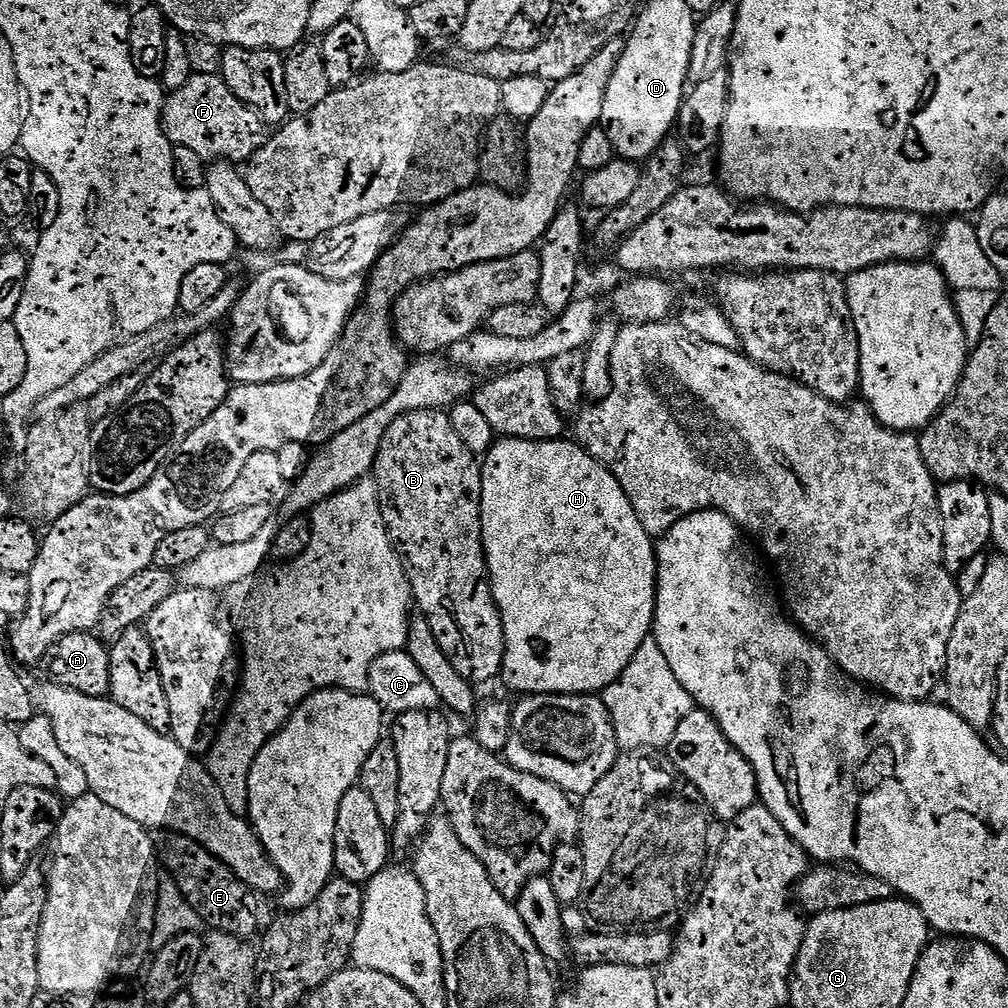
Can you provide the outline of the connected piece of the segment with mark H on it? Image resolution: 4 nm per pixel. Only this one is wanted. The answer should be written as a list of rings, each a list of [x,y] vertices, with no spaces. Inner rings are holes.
[[[500,438],[493,443],[490,451],[486,453],[482,460],[482,506],[480,507],[480,527],[484,530],[484,557],[488,560],[488,575],[492,581],[492,593],[496,596],[496,605],[500,607],[500,613],[504,619],[504,633],[506,634],[506,651],[504,651],[504,671],[503,679],[508,679],[508,684],[514,691],[520,692],[524,696],[586,696],[589,694],[603,693],[605,688],[610,687],[614,681],[623,674],[626,666],[630,666],[630,662],[634,658],[634,654],[638,654],[642,642],[646,642],[648,636],[653,635],[654,625],[656,623],[656,544],[653,537],[648,535],[646,529],[642,526],[642,522],[638,518],[638,514],[634,510],[634,506],[630,502],[630,498],[626,494],[626,490],[622,490],[622,486],[618,482],[618,478],[604,464],[600,464],[595,460],[585,448],[580,447],[579,443],[573,442],[571,439],[561,438],[558,440],[509,440]]]

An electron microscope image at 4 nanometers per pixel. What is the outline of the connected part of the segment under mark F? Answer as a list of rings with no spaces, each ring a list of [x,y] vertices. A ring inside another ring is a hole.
[[[202,73],[200,75],[190,75],[188,81],[169,95],[164,101],[164,133],[177,149],[185,148],[188,152],[193,152],[196,156],[201,156],[207,162],[247,162],[266,142],[264,128],[266,121],[259,116],[254,109],[241,102],[230,90],[230,86],[224,81],[223,75],[212,75]]]

